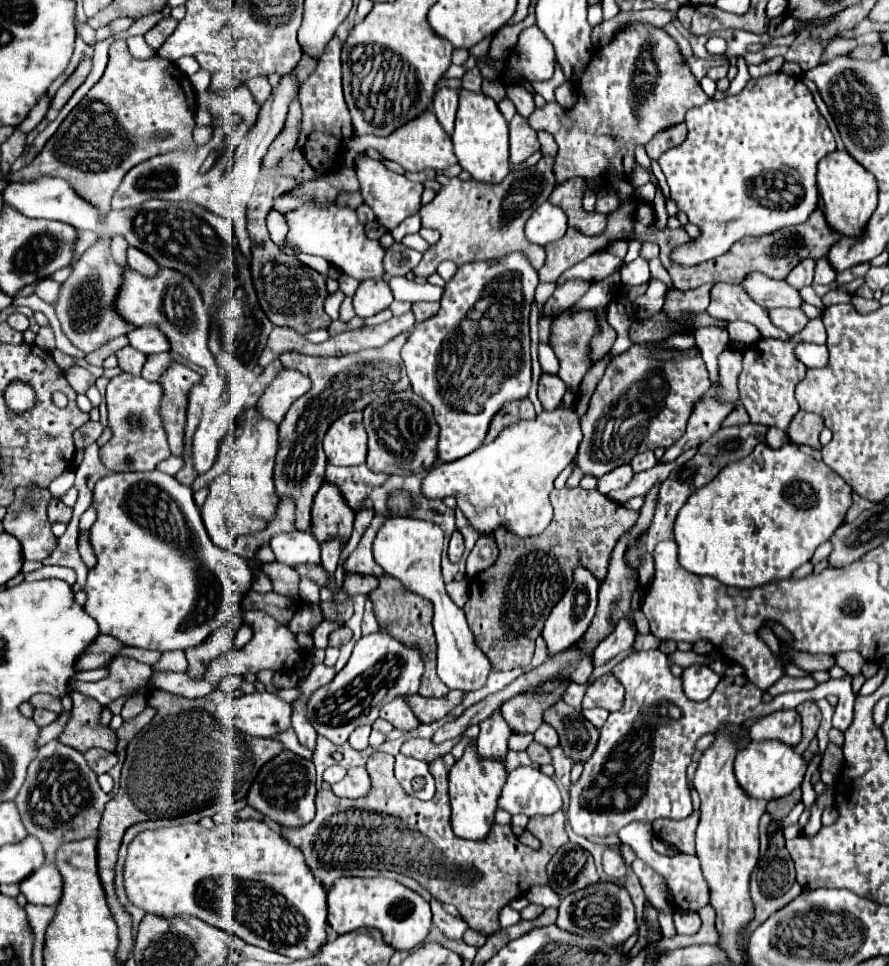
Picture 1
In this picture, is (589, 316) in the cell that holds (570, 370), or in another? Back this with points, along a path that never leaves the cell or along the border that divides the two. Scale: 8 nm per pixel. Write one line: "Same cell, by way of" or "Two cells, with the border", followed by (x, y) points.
Same cell, by way of (581, 343)

